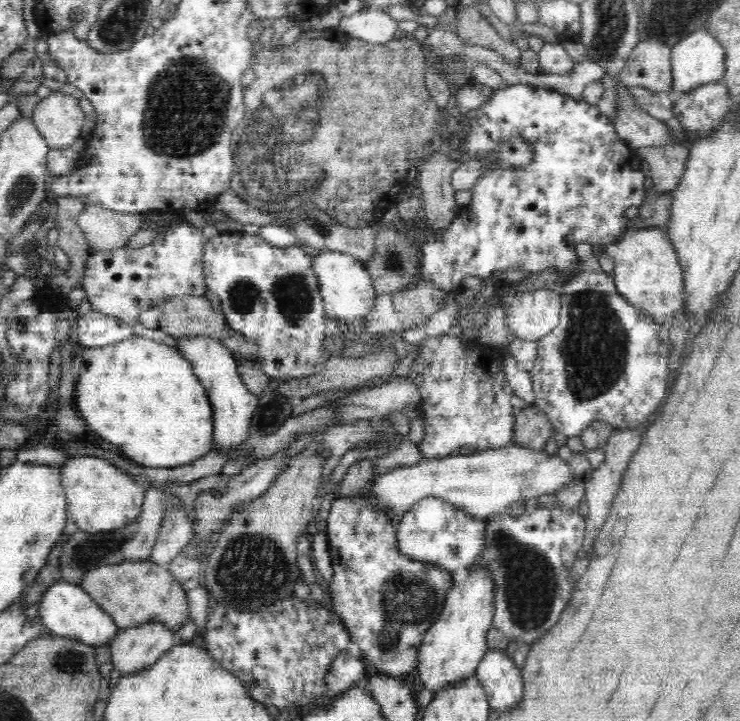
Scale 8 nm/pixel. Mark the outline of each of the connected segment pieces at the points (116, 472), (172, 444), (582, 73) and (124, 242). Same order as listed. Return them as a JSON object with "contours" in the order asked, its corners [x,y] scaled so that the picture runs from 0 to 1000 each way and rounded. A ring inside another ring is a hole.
{"contours":[[[[100,632],[80,655],[89,689],[89,707],[107,735],[135,739],[166,734],[182,725],[193,707],[196,680],[186,667],[135,632]]],[[[176,466],[168,472],[141,479],[139,481],[119,483],[114,481],[105,485],[104,512],[101,515],[101,563],[107,577],[118,588],[118,595],[126,596],[131,605],[138,605],[141,610],[162,619],[162,627],[170,630],[170,635],[178,637],[188,645],[205,649],[235,649],[246,648],[250,644],[262,642],[264,638],[273,635],[284,627],[289,616],[289,564],[280,549],[280,541],[276,540],[269,523],[264,520],[258,509],[258,501],[245,492],[238,483],[227,479],[211,476],[211,473],[192,466]]],[[[801,83],[778,87],[776,94],[765,103],[728,101],[724,111],[714,111],[714,117],[734,118],[735,122],[750,122],[765,133],[784,137],[788,125],[803,112],[819,105],[816,96],[809,94]]],[[[115,284],[104,302],[124,350],[170,344],[192,308],[186,295],[154,294],[135,284]]]]}

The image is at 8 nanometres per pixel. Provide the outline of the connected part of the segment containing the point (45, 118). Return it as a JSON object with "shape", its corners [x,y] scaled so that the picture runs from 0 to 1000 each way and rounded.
{"shape":[[[70,128],[70,133],[47,147],[43,169],[62,193],[66,207],[89,208],[108,190],[114,158],[103,136]]]}

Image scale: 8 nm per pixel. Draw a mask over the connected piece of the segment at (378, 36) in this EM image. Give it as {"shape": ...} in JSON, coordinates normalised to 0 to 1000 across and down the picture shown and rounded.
{"shape":[[[489,11],[474,22],[458,24],[458,29],[449,31],[466,47],[478,53],[501,58],[501,61],[522,61],[530,55],[536,39],[536,29],[522,15],[507,11]]]}

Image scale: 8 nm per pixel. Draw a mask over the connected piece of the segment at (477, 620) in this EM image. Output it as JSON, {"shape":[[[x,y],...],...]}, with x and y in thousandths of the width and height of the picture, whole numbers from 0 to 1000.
{"shape":[[[636,785],[615,802],[614,814],[586,865],[573,878],[564,911],[565,935],[584,960],[597,960],[641,938],[658,897],[657,879],[666,868],[666,809],[661,796]]]}

